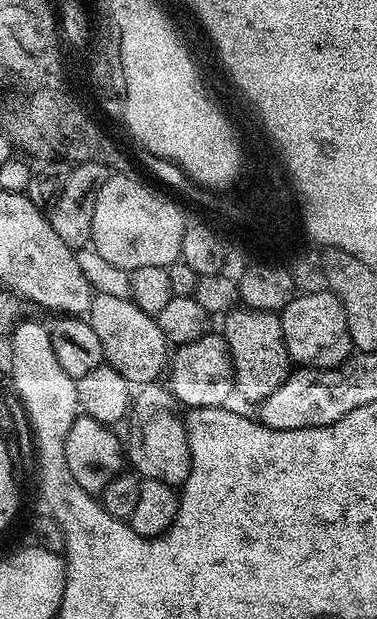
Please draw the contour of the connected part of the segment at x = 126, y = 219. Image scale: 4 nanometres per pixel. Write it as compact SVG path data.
M108 175L105 186L101 186L101 194L97 194L97 206L93 210L91 244L97 254L113 262L113 266L128 270L141 266L166 268L181 257L181 242L189 220L169 197L135 179L134 175Z

